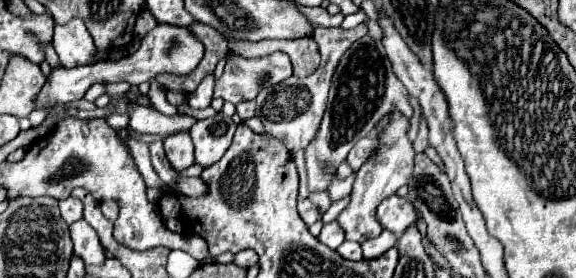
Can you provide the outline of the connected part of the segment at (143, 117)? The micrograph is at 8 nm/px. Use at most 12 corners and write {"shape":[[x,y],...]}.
{"shape":[[125,95],[111,99],[113,113],[127,113],[139,135],[165,137],[189,131],[191,115],[167,117]]}

